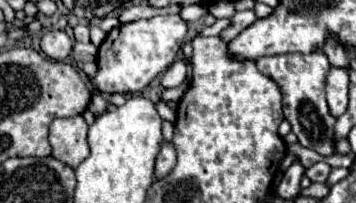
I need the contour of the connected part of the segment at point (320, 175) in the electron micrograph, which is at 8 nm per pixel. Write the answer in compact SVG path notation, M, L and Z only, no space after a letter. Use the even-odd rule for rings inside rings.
M315 163L313 167L309 167L309 169L305 171L305 175L307 175L311 181L325 183L327 177L329 177L329 171L331 171L331 167L329 167L327 163Z

